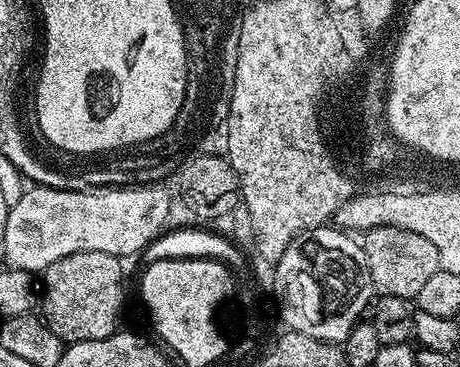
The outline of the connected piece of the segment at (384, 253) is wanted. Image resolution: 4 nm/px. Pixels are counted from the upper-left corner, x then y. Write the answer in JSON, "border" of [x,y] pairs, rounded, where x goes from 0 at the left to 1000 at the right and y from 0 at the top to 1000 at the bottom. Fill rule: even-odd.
{"border":[[[863,616],[813,621],[787,635],[785,668],[813,782],[837,807],[870,807],[891,820],[909,809],[915,779],[959,736],[941,659],[933,659],[933,649],[915,649],[915,638],[898,638],[898,627],[872,627]]]}

